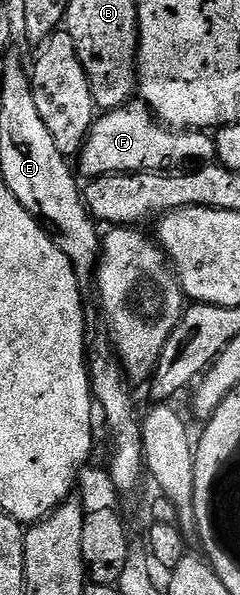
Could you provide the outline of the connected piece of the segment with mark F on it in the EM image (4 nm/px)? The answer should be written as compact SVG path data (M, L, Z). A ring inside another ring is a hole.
M133 101L128 104L127 109L118 109L115 111L107 111L101 114L98 114L93 121L93 128L89 130L89 134L85 136L85 142L82 143L81 149L79 152L79 160L81 159L81 171L80 174L85 177L100 177L103 175L134 175L140 171L164 171L166 173L180 172L182 169L185 171L198 171L201 167L212 167L217 163L217 140L212 134L195 131L192 129L174 129L172 127L165 126L148 107L145 106L144 102Z

